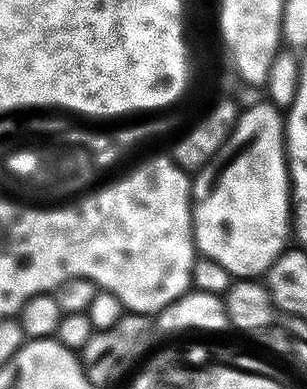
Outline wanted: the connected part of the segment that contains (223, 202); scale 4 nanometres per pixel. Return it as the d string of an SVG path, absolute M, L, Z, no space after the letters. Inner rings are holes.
M265 104L252 106L245 114L243 111L238 122L234 133L228 137L228 146L244 147L221 168L212 191L204 198L203 184L198 180L192 182L192 237L203 257L222 264L222 268L237 279L252 280L267 272L290 242L290 179L284 144L286 118L277 107Z

